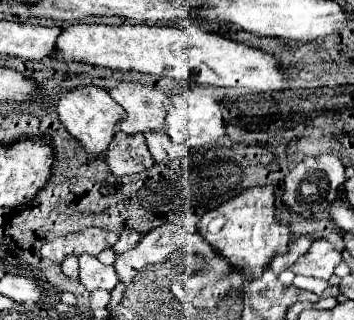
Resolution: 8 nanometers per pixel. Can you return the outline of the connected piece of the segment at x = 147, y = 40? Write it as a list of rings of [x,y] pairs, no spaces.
[[[71,25],[57,37],[53,61],[81,61],[111,69],[137,69],[151,75],[165,75],[175,79],[193,79],[199,85],[221,85],[247,89],[271,97],[277,91],[289,89],[279,73],[279,63],[253,47],[209,33],[203,27],[159,27],[159,25]]]

